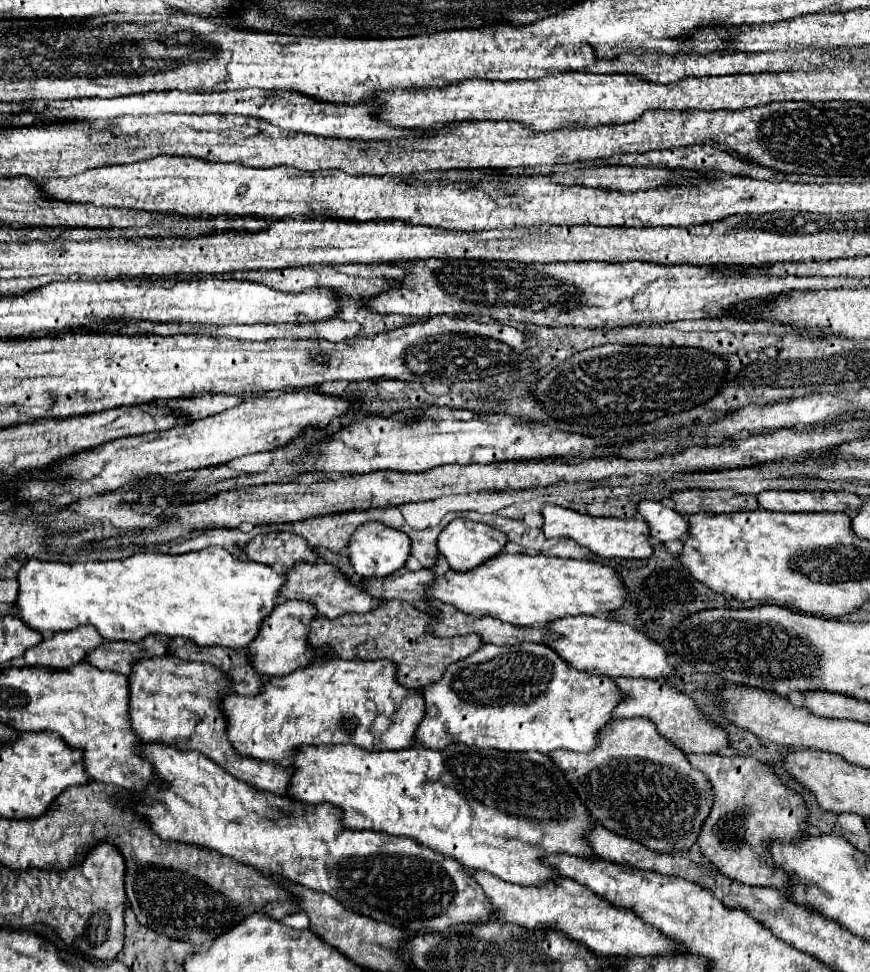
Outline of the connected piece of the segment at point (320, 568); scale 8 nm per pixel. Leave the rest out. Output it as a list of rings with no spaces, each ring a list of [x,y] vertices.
[[[301,563],[301,565],[293,565],[287,573],[285,573],[287,581],[283,583],[283,587],[279,589],[279,599],[297,599],[297,601],[307,601],[311,605],[315,605],[317,613],[321,613],[323,617],[339,617],[343,613],[367,613],[371,609],[375,609],[375,605],[379,605],[379,599],[367,595],[359,585],[351,583],[349,579],[345,579],[343,573],[339,573],[333,565],[329,563]]]

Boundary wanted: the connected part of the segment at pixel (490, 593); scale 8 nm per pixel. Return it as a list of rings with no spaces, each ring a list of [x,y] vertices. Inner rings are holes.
[[[499,553],[469,571],[449,569],[445,575],[437,575],[435,581],[427,585],[425,593],[429,599],[449,603],[461,613],[473,617],[489,615],[519,627],[545,627],[553,619],[569,615],[599,615],[599,611],[609,613],[623,605],[623,585],[619,585],[615,569],[585,559],[527,553]]]

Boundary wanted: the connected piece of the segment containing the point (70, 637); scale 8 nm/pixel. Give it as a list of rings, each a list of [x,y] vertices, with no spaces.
[[[83,625],[67,633],[55,633],[49,639],[43,639],[39,645],[29,647],[23,655],[25,665],[39,665],[51,669],[67,669],[85,659],[85,653],[103,643],[103,637]]]

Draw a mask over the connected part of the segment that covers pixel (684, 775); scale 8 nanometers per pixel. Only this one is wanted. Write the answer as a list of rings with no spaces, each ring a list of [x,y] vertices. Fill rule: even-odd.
[[[643,717],[613,719],[599,731],[597,747],[593,751],[553,751],[549,753],[549,759],[563,771],[577,797],[585,803],[589,815],[605,829],[663,853],[691,849],[697,843],[699,829],[711,811],[711,785],[707,785],[707,777],[703,777],[703,773],[691,769],[681,749],[675,749],[669,741],[663,741],[663,737],[655,733],[655,725],[651,725],[651,721]]]

